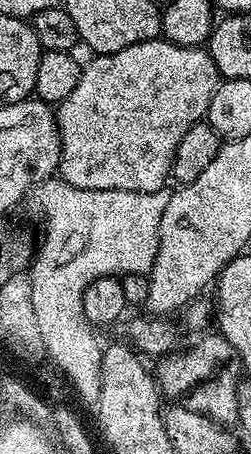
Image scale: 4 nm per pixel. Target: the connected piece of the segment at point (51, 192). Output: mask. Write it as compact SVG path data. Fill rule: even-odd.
M61 178L43 180L30 189L24 209L30 216L42 216L46 236L35 249L30 267L34 269L36 286L44 286L44 304L58 304L62 320L76 314L76 306L83 306L83 291L101 276L124 277L128 274L145 276L156 262L160 242L160 218L168 206L170 192L129 192L128 190L80 190Z

